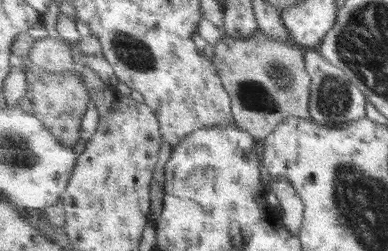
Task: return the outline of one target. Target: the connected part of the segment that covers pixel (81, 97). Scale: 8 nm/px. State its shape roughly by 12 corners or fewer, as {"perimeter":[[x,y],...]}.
{"perimeter":[[26,67],[31,111],[71,147],[91,92],[71,69]]}

